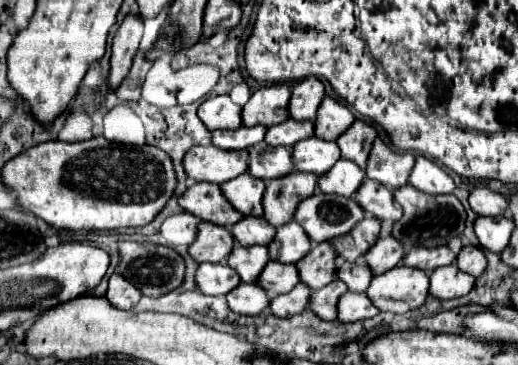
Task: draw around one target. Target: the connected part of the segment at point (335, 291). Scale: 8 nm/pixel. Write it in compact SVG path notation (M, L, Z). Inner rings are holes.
M338 278L320 290L312 290L308 310L312 310L322 320L336 320L336 304L346 290L346 284L342 284L342 280Z

